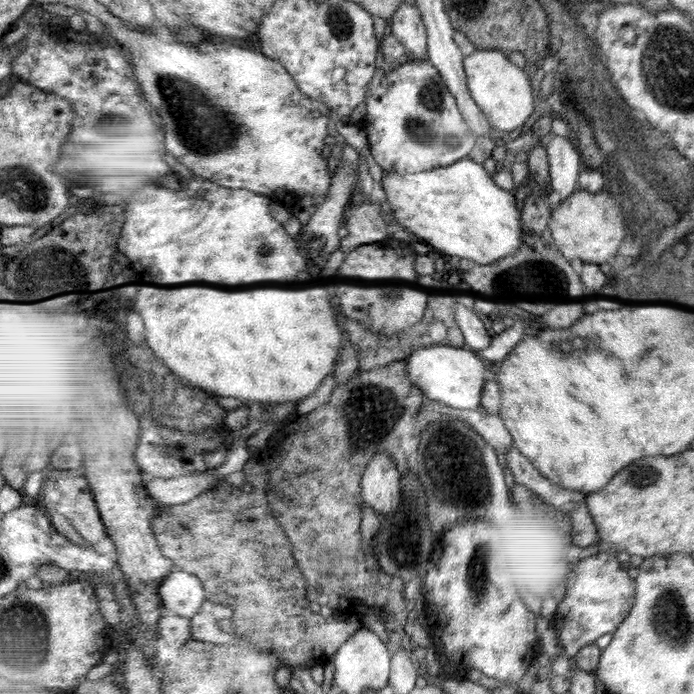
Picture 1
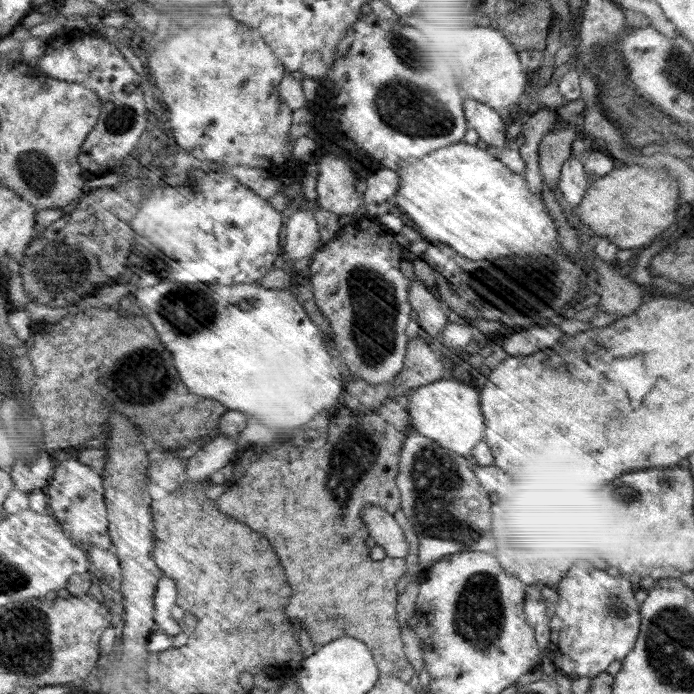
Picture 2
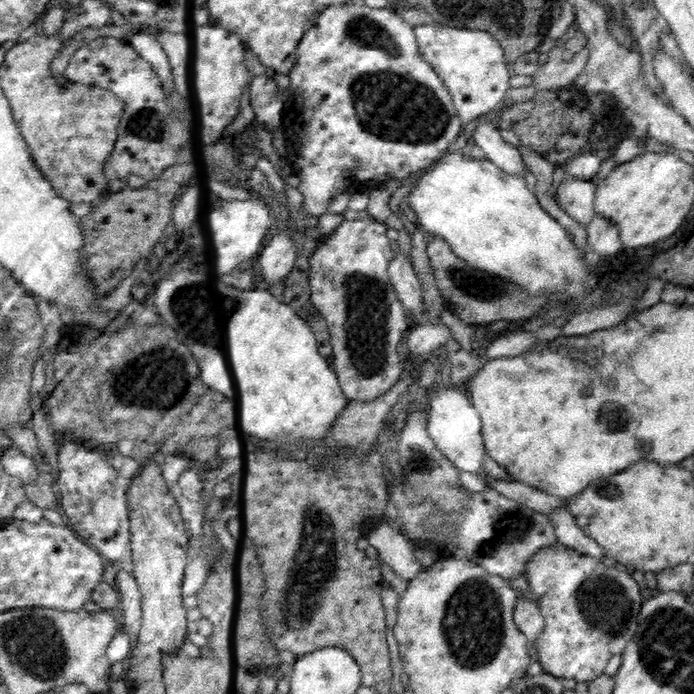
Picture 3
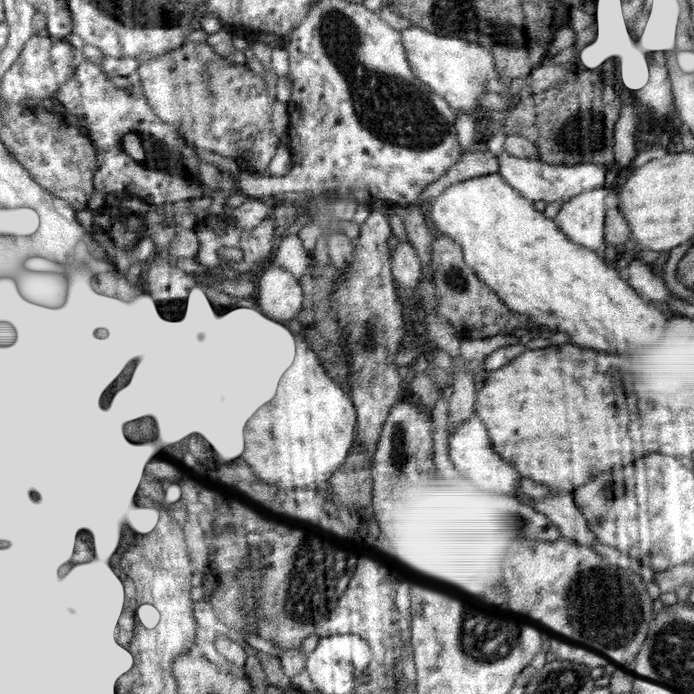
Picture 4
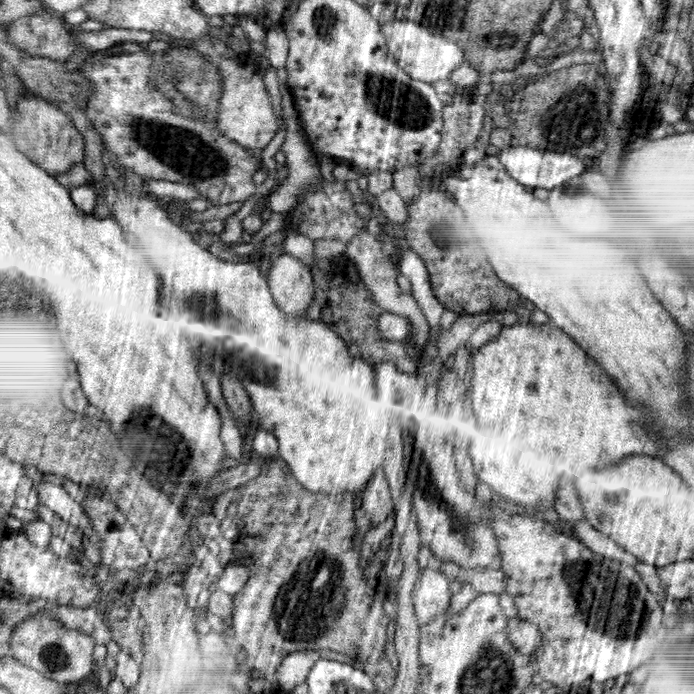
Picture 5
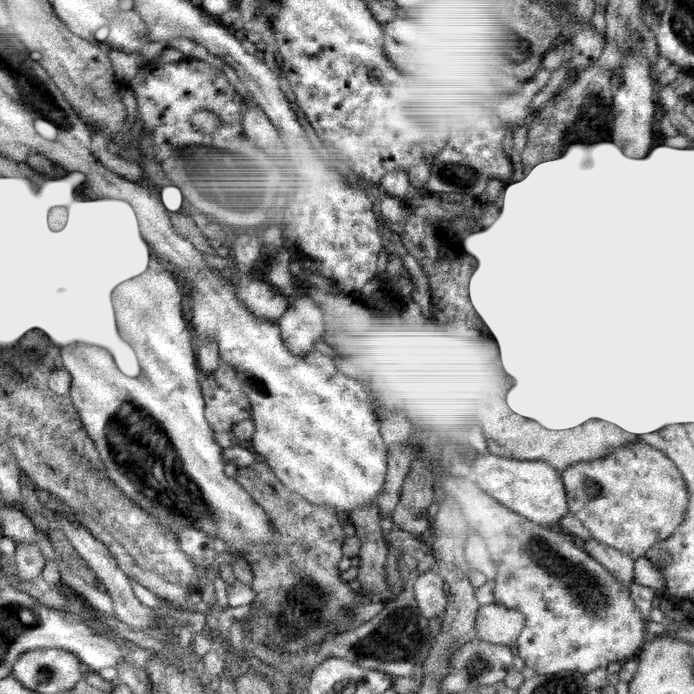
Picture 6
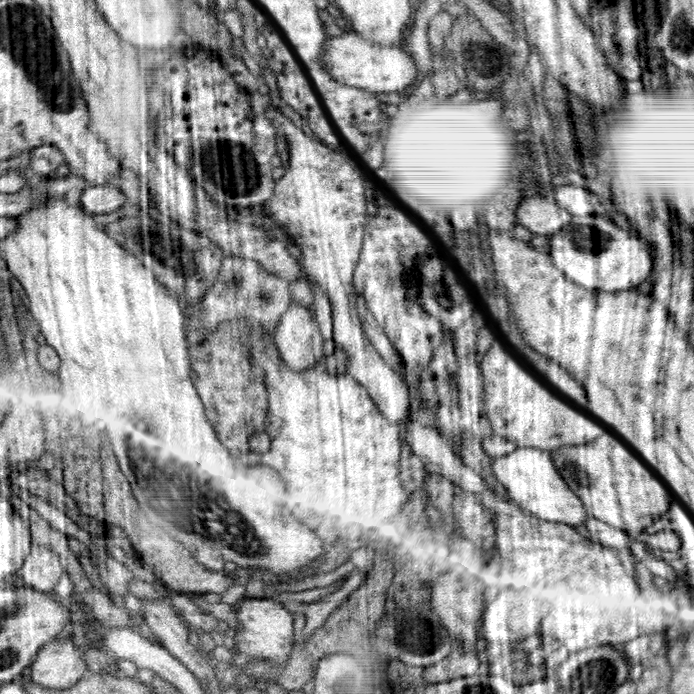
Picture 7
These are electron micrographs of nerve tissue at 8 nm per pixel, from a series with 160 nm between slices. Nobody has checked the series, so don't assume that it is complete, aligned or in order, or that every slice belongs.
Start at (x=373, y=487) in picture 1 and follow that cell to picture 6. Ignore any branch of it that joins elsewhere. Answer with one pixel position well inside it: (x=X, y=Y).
(x=429, y=595)

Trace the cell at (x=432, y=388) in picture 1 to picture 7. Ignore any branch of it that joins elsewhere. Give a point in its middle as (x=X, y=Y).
(x=528, y=474)

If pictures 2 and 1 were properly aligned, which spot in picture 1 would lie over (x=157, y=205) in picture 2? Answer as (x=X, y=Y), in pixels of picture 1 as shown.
(x=157, y=218)

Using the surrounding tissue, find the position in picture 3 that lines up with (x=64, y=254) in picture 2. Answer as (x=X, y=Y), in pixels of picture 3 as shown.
(x=78, y=253)

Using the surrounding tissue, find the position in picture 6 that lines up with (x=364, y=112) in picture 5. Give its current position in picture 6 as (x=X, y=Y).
(x=377, y=116)

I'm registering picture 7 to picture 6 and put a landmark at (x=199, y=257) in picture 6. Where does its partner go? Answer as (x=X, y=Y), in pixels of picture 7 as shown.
(x=181, y=236)

